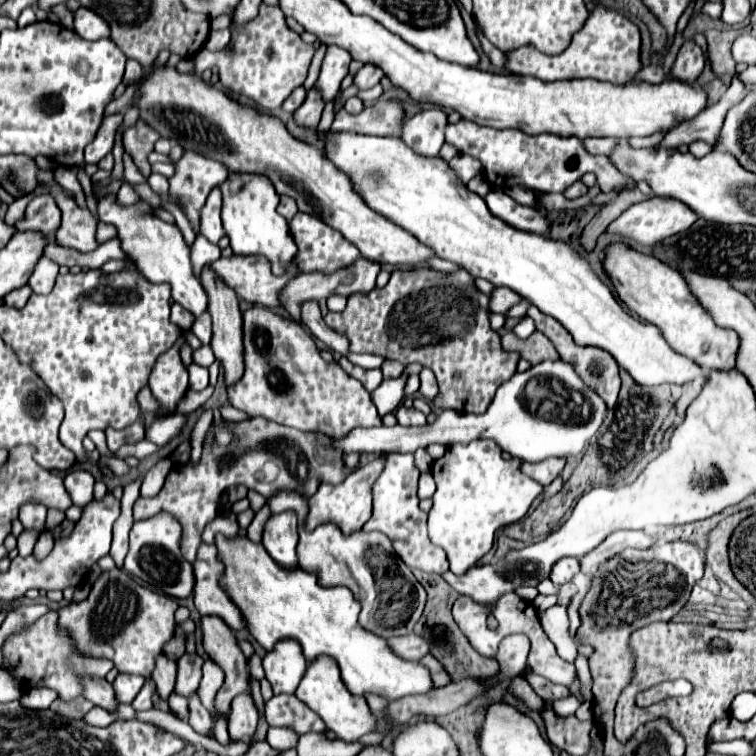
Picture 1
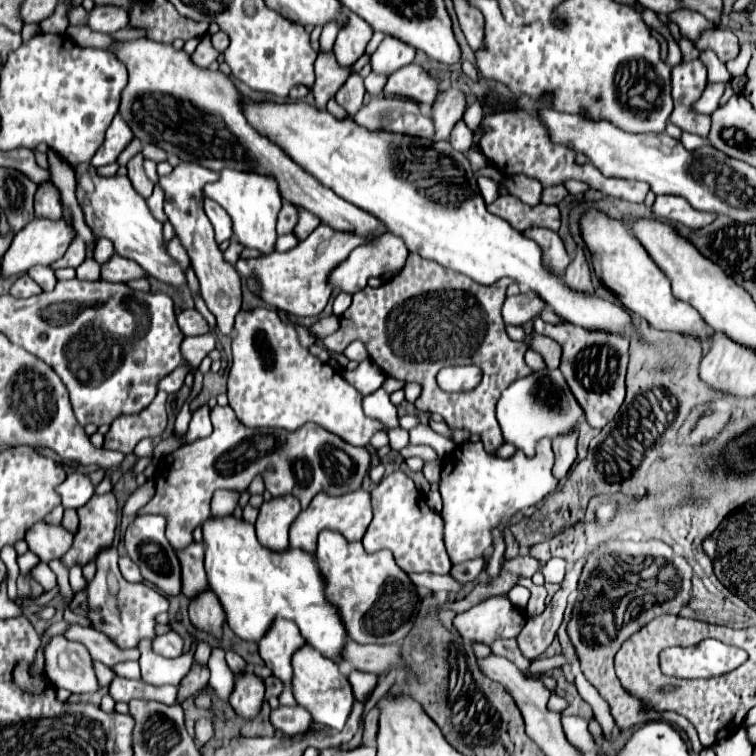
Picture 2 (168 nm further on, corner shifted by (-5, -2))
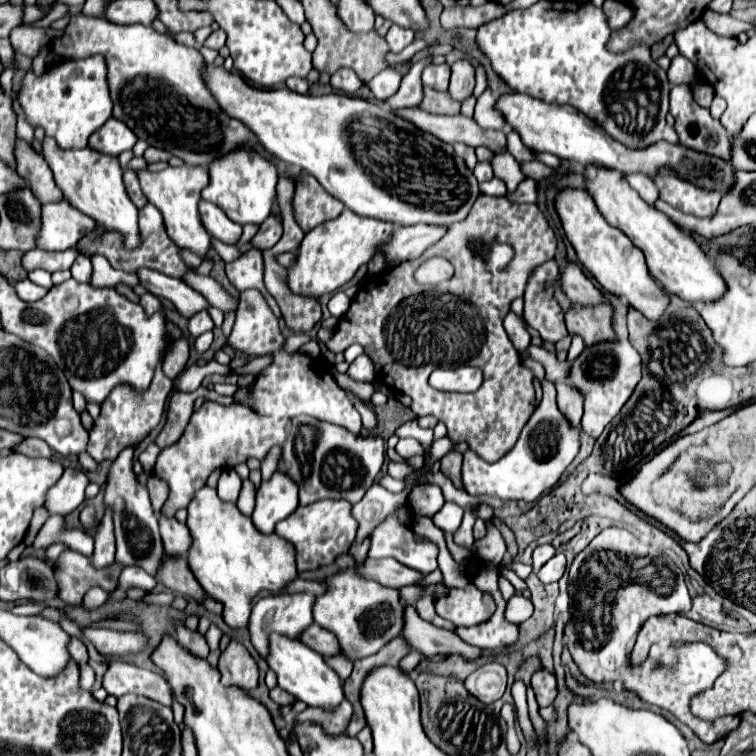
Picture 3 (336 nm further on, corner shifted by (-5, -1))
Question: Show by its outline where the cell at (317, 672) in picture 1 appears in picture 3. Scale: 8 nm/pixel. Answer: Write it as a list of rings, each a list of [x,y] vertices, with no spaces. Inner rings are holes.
[[[272,632],[270,642],[268,642],[266,662],[268,662],[268,668],[276,672],[278,686],[282,690],[298,696],[298,700],[306,702],[308,706],[322,706],[322,708],[330,710],[344,700],[342,680],[338,678],[338,674],[324,662],[322,656],[318,656],[318,652],[306,648],[304,644],[300,644],[300,640]]]

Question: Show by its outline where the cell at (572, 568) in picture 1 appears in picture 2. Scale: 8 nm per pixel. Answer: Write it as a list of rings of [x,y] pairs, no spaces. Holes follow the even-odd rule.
[[[550,559],[544,565],[546,583],[562,583],[564,575],[566,575],[566,561],[564,559]]]

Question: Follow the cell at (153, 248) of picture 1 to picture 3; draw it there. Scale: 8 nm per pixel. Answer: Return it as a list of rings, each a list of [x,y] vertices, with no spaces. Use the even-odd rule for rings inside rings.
[[[48,136],[42,140],[42,156],[48,162],[50,170],[54,172],[54,180],[58,188],[64,192],[64,198],[74,208],[92,216],[96,224],[124,234],[128,248],[136,248],[140,244],[138,210],[126,196],[126,188],[122,182],[122,168],[118,164],[118,158],[94,152],[92,148],[64,150],[56,144],[54,138],[48,138]]]

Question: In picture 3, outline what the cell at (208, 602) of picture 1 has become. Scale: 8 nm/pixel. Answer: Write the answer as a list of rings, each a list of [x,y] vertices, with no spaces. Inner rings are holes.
[[[158,514],[158,524],[160,524],[164,552],[170,556],[186,554],[190,548],[190,532],[188,532],[186,524],[178,522],[176,518],[166,518],[160,514]]]

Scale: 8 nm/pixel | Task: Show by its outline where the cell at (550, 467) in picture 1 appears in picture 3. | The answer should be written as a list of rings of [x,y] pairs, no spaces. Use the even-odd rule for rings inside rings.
[[[558,382],[556,384],[556,390],[558,390],[558,408],[570,420],[570,424],[578,426],[580,424],[580,418],[582,418],[584,394],[576,386],[572,386],[568,382]]]

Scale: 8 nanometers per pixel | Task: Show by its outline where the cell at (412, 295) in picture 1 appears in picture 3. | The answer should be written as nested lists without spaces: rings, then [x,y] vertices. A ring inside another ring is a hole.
[[[480,194],[466,220],[454,224],[450,232],[430,248],[430,256],[442,256],[454,264],[456,276],[452,280],[436,288],[430,288],[430,294],[426,294],[428,290],[424,290],[420,284],[414,284],[414,270],[422,264],[420,258],[406,260],[390,270],[370,276],[358,290],[356,298],[352,300],[350,310],[338,320],[336,334],[326,346],[332,352],[344,352],[350,344],[360,344],[368,354],[368,358],[374,362],[376,380],[394,392],[408,394],[412,398],[410,408],[416,416],[436,416],[440,422],[446,424],[448,438],[452,442],[468,442],[468,448],[482,460],[496,462],[516,444],[524,424],[528,422],[528,418],[536,408],[536,394],[532,384],[534,374],[522,364],[518,350],[510,344],[502,320],[510,310],[510,302],[524,294],[528,272],[532,272],[542,262],[552,260],[554,254],[556,254],[556,236],[536,204],[510,204],[504,196],[492,198]],[[492,240],[510,244],[514,248],[514,258],[500,272],[490,272],[486,268],[486,260],[474,254],[472,250],[472,242],[492,242]],[[450,366],[480,368],[484,372],[484,384],[480,388],[482,396],[486,400],[488,392],[492,396],[492,402],[468,402],[466,398],[468,394],[450,394],[430,388],[428,386],[430,372],[436,368],[450,368]]]

